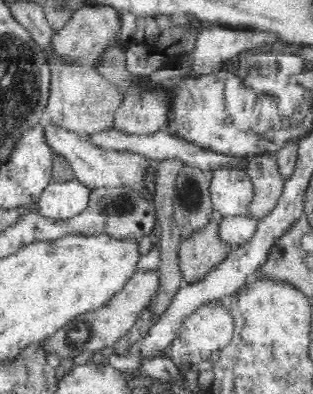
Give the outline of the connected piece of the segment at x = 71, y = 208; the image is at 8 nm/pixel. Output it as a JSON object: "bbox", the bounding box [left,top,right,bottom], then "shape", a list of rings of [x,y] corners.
{"bbox":[36,178,91,220],"shape":[[[77,178],[55,183],[51,181],[36,201],[37,211],[43,217],[67,220],[80,215],[90,203],[91,189]]]}

